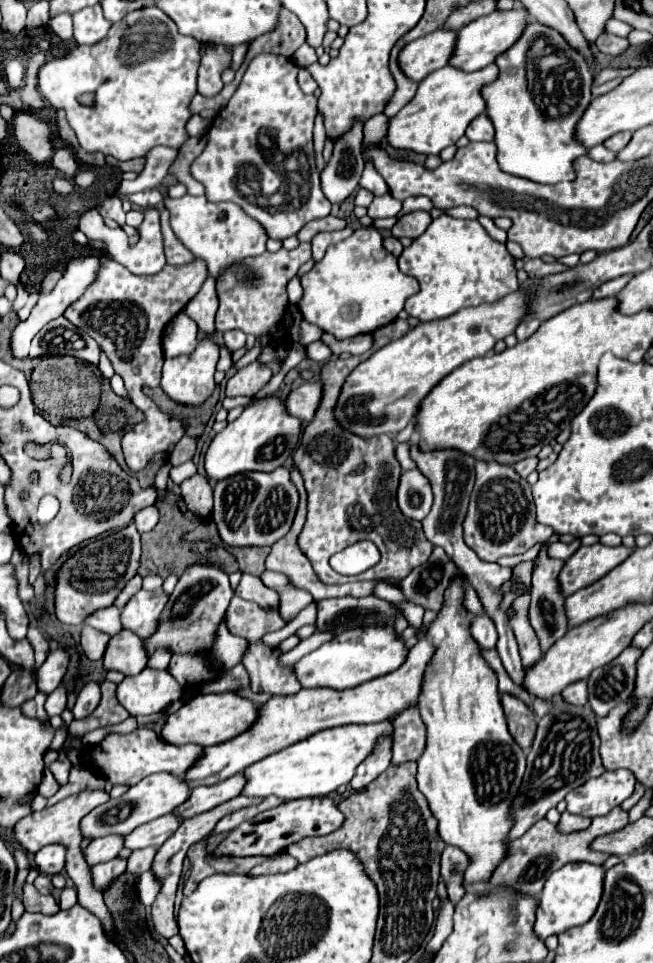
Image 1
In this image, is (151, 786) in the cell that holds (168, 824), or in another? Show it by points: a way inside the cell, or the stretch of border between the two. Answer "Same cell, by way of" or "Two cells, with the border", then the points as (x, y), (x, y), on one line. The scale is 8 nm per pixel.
Two cells, with the border (125, 836), (132, 833), (136, 827), (148, 823), (148, 821), (153, 821), (158, 817), (174, 812)

